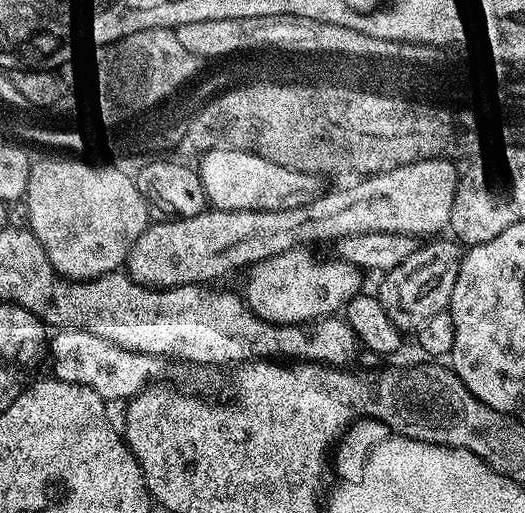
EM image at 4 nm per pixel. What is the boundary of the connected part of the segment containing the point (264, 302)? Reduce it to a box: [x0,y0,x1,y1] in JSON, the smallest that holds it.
[244,246,363,324]

